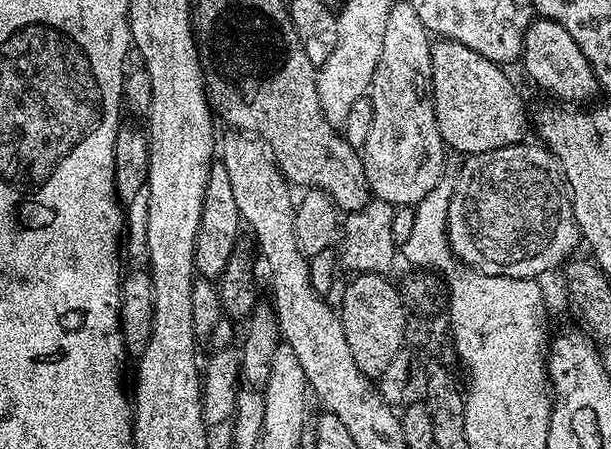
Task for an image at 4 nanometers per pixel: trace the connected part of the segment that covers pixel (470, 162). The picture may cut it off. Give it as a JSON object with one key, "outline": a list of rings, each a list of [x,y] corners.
{"outline":[[[529,142],[466,156],[459,176],[450,188],[447,237],[452,256],[483,275],[538,280],[546,271],[562,268],[576,254],[575,246],[580,246],[579,227],[575,223],[571,196],[559,163],[552,151],[542,145],[534,147]]]}

